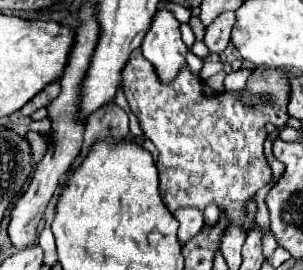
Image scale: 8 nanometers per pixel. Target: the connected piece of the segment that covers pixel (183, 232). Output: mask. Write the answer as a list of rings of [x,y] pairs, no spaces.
[[[177,210],[175,218],[179,222],[177,238],[181,244],[191,240],[203,228],[203,212],[201,210]]]

